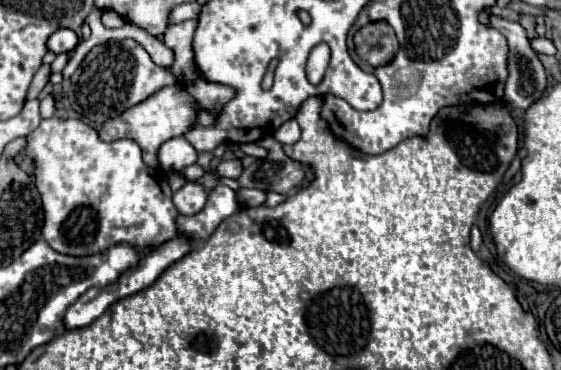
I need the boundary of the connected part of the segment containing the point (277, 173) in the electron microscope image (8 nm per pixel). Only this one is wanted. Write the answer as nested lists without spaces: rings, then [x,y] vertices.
[[[271,135],[261,137],[257,141],[263,145],[269,155],[265,159],[255,159],[237,181],[233,181],[235,189],[237,187],[251,187],[251,189],[261,189],[265,193],[275,191],[281,195],[289,195],[295,187],[301,185],[305,171],[301,163],[289,159],[281,151],[281,143],[275,141]]]

